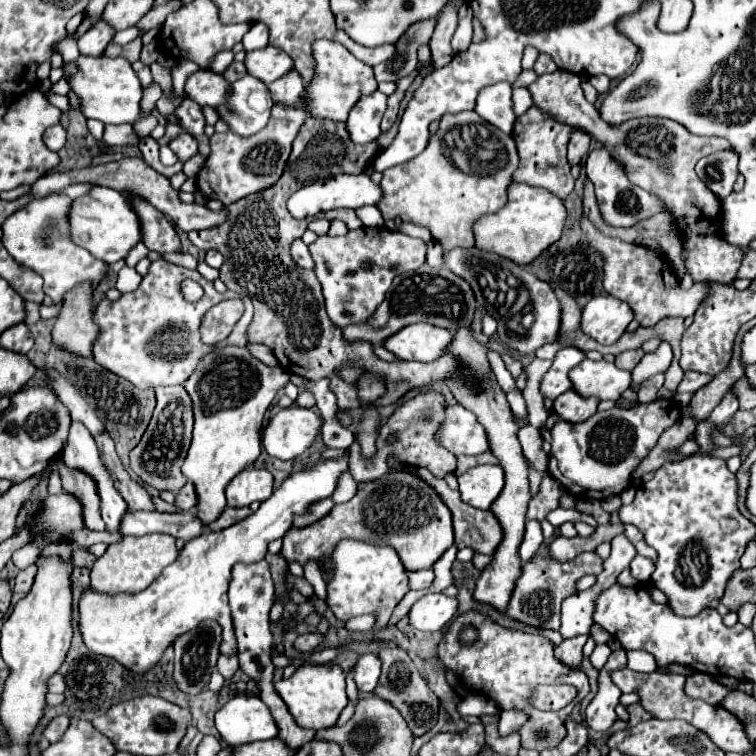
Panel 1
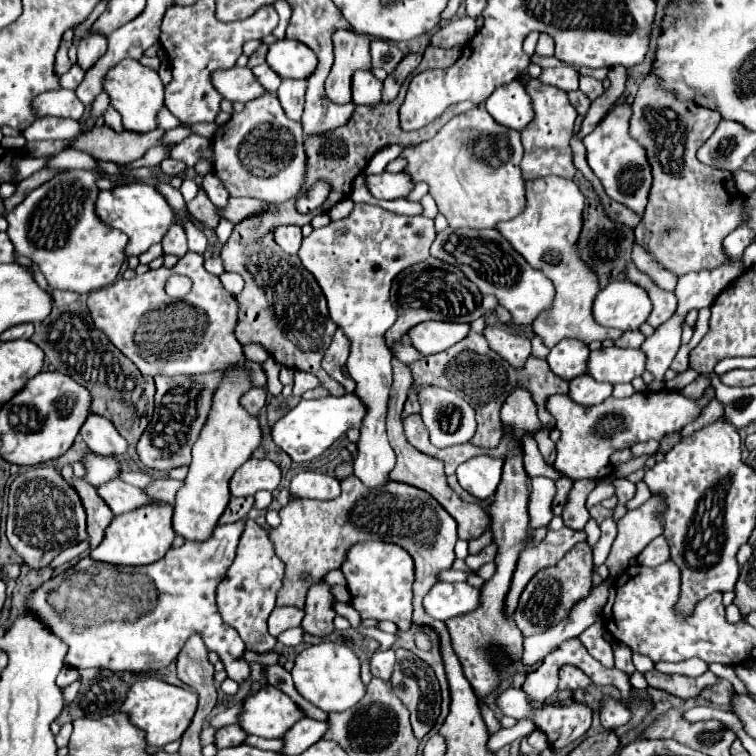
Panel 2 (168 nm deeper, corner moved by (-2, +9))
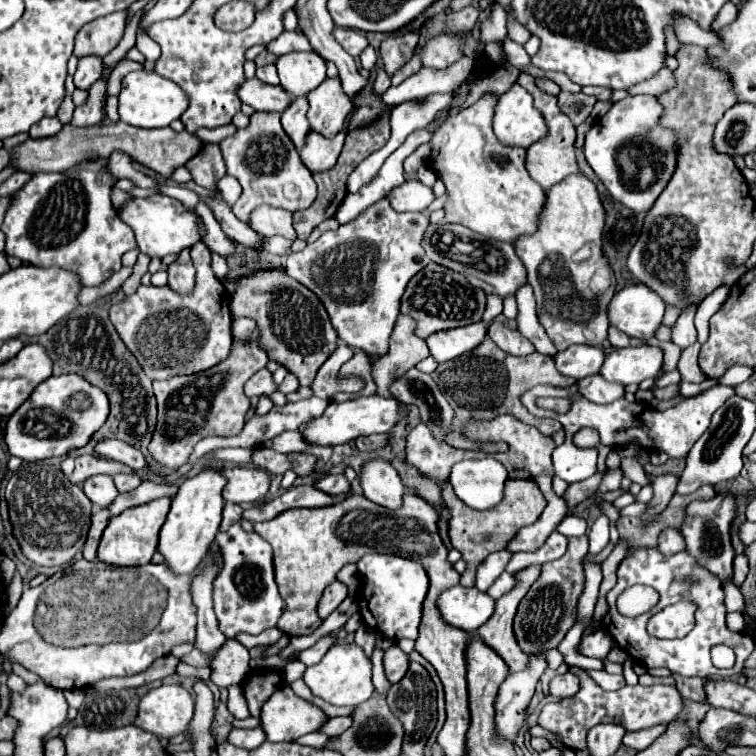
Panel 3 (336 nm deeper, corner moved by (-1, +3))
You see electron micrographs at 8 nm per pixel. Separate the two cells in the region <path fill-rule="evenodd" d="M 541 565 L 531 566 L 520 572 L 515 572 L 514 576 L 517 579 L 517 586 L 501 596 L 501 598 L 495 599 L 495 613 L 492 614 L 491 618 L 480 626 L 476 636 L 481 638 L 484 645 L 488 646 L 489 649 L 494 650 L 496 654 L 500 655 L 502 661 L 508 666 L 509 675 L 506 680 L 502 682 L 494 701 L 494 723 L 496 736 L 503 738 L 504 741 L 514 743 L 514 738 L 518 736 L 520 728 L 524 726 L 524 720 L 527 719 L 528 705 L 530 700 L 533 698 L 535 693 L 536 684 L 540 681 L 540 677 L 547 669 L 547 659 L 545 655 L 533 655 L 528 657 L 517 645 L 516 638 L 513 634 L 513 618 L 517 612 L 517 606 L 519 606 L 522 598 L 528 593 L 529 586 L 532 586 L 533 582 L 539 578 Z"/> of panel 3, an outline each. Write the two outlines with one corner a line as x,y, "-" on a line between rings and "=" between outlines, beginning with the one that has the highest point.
538,565
515,572
514,576
517,579
517,586
510,590
510,592
507,592
507,594
504,594
504,596
501,596
501,598
495,599
495,613
492,614
491,618
483,626
480,626
476,633
476,636
481,638
484,645
500,655
502,661
508,666
509,673
519,673
521,670
527,669
529,665
529,657
520,650
514,637
513,618
516,615
517,606
519,606
525,594
528,593
529,586
532,586
533,582
539,578
540,569
541,565
=
545,655
529,657
529,665
519,673
509,673
502,682
494,701
496,736
514,743
520,728
527,719
528,705
535,693
536,684
547,669

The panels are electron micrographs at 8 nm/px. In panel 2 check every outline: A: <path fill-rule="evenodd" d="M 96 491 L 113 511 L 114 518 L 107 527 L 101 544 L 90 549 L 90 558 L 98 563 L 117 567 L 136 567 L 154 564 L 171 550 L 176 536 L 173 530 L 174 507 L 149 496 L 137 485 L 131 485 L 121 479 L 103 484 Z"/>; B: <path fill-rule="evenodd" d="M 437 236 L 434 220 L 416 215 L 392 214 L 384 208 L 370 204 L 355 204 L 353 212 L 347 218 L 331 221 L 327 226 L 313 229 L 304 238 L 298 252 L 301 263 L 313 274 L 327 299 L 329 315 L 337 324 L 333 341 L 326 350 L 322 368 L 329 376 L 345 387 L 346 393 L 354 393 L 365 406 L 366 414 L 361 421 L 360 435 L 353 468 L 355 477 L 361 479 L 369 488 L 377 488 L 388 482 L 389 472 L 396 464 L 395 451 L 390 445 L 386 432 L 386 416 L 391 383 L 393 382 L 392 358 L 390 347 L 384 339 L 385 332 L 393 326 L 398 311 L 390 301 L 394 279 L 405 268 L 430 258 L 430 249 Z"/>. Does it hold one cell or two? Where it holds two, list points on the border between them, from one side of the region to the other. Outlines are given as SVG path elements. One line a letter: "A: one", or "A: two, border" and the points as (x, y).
A: two, border (165, 503), (149, 503), (146, 506), (138, 507), (135, 510), (127, 511), (114, 517)
B: two, border (338, 329), (351, 343), (344, 370), (355, 384), (354, 392)

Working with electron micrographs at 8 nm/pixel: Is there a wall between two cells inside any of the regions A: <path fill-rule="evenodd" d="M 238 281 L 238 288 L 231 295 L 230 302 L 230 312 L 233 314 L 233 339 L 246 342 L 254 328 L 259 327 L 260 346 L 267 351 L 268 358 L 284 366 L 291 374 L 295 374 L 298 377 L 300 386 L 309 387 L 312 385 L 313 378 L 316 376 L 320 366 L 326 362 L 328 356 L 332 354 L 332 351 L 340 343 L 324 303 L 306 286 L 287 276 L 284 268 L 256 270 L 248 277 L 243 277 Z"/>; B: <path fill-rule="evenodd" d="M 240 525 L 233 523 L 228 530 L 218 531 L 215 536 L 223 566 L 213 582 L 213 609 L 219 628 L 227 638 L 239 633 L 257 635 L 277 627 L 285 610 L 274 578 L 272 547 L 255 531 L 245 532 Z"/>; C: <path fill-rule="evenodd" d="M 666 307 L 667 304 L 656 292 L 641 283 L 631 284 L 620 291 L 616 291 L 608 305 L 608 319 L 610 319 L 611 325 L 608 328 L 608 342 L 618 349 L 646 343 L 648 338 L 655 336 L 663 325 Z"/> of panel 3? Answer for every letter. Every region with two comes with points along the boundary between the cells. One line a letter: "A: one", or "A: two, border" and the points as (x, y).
A: two, border (233, 317), (240, 315), (250, 317), (257, 326)
B: one
C: two, border (611, 325), (614, 325), (631, 337), (638, 338), (641, 342)

